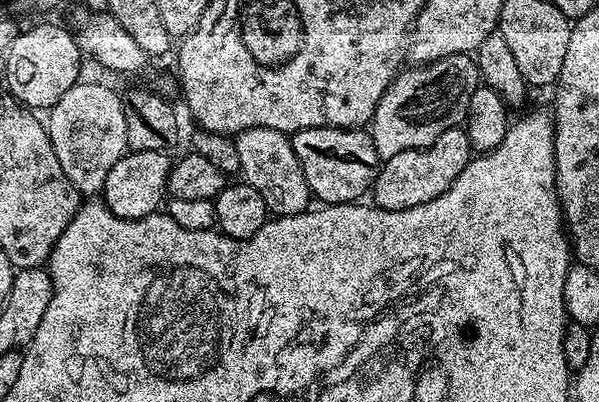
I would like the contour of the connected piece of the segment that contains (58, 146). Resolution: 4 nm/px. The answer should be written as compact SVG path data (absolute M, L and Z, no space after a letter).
M77 83L58 99L46 117L46 128L48 138L54 147L54 155L58 155L58 163L62 163L62 171L68 177L68 184L71 188L77 189L82 195L88 193L99 194L106 183L106 175L110 175L110 167L117 159L124 156L128 149L126 139L126 115L124 114L125 104L121 94L107 89L104 85L84 85Z

